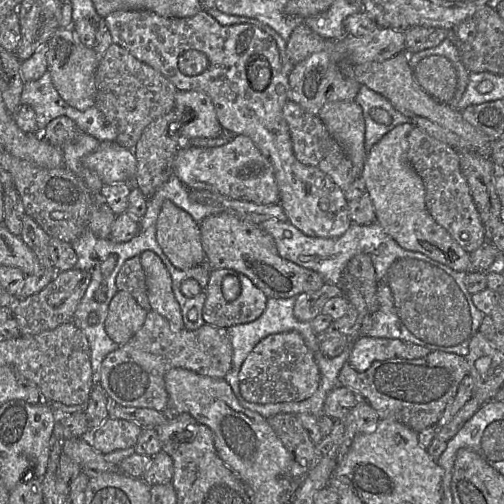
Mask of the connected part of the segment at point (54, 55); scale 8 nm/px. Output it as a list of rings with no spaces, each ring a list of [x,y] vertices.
[[[59,27],[46,44],[48,46],[47,70],[62,99],[79,111],[94,107],[96,99],[95,74],[100,62],[94,49],[82,44],[71,27]]]

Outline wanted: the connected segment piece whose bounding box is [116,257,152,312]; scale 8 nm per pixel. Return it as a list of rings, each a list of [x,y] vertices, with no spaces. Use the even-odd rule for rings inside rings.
[[[134,257],[124,263],[116,278],[116,286],[118,291],[125,291],[131,294],[147,312],[152,311],[140,257]]]

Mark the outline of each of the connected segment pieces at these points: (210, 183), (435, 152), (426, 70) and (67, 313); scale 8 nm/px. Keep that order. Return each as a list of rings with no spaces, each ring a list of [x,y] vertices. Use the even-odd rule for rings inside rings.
[[[245,135],[234,136],[226,144],[215,148],[181,146],[174,158],[173,173],[190,189],[207,190],[231,199],[263,205],[277,204],[280,200],[272,164]]]
[[[418,127],[408,134],[408,160],[425,185],[426,208],[432,218],[467,252],[485,241],[484,224],[460,168],[459,152]]]
[[[442,56],[424,58],[415,67],[418,85],[441,103],[453,100],[457,88],[457,73],[453,64]]]
[[[80,269],[58,272],[55,279],[40,292],[17,299],[12,306],[20,336],[36,335],[72,322],[77,306],[90,283],[91,275]]]

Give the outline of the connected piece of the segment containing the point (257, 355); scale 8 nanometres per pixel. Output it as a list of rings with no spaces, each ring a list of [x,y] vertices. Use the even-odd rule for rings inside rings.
[[[296,331],[272,334],[250,352],[239,372],[239,386],[245,400],[255,404],[300,402],[318,389],[321,373],[314,353]]]

